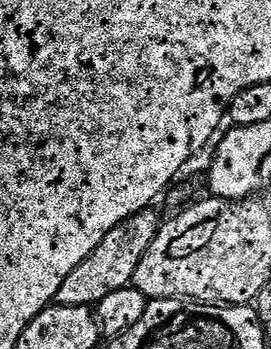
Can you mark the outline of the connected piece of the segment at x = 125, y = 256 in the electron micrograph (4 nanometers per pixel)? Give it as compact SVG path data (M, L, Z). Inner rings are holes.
M156 210L134 214L128 220L122 221L117 228L110 230L110 234L102 238L97 248L68 275L66 282L62 282L56 300L66 306L98 306L102 298L114 294L114 290L129 287L138 270L138 262L142 262L146 250L150 250L154 238L160 233L162 216L152 211Z

